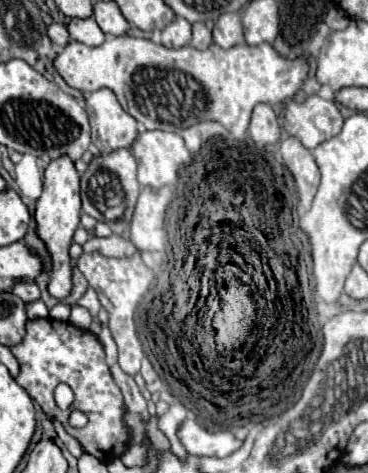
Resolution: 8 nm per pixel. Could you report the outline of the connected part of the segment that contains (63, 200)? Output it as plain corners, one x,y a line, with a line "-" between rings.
59,156
49,162
45,168
45,182
43,182
43,194
37,200
35,220
37,220
37,232
45,240
47,250
53,258
53,274
49,282
49,294
57,300
65,300
73,290
73,264
69,258
69,246
73,242
73,234
79,226
81,218
81,196
79,196
79,172
69,156

